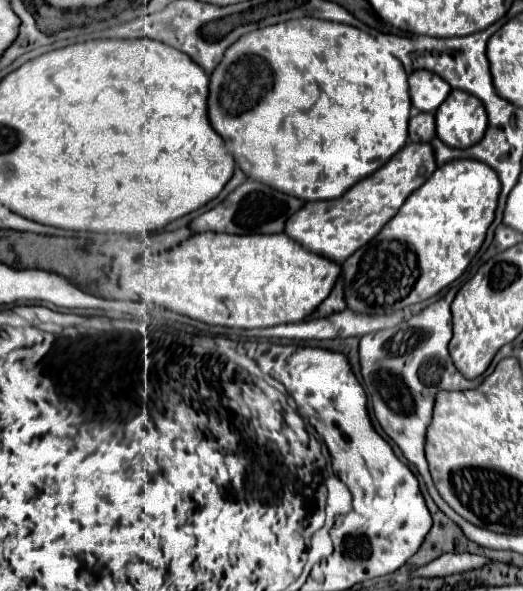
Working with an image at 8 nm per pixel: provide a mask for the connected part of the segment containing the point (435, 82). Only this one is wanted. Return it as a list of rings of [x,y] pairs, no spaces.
[[[415,70],[409,76],[411,104],[419,112],[435,112],[449,92],[451,92],[451,86],[429,70]]]

